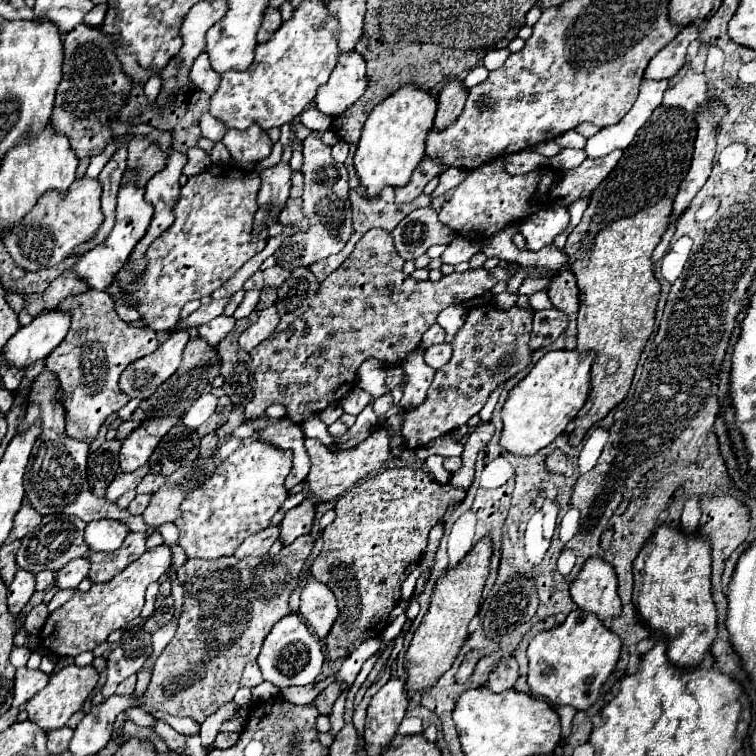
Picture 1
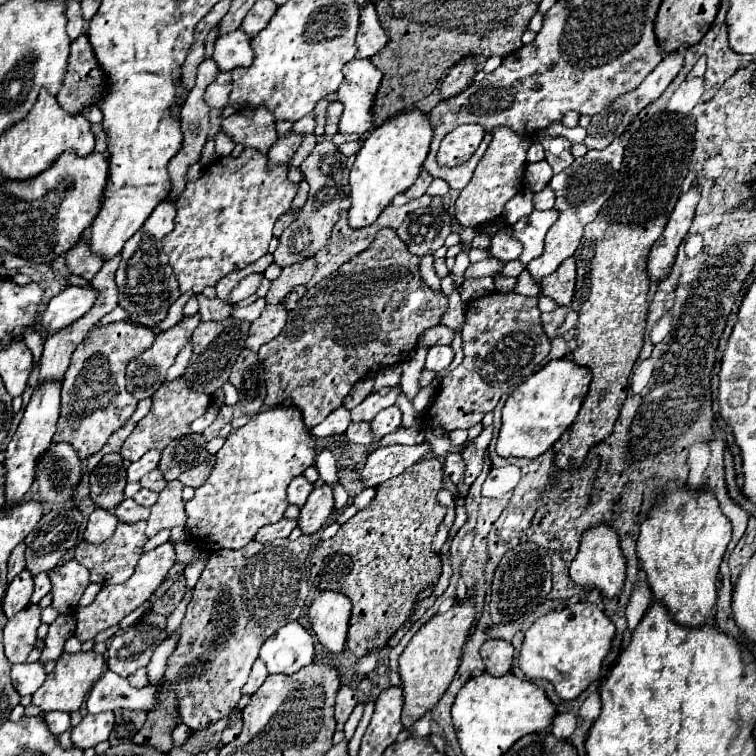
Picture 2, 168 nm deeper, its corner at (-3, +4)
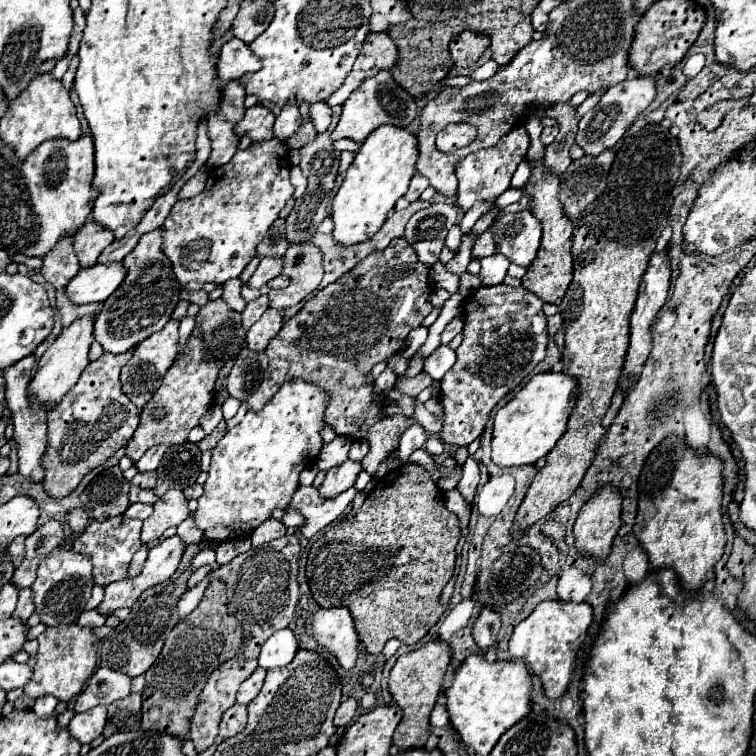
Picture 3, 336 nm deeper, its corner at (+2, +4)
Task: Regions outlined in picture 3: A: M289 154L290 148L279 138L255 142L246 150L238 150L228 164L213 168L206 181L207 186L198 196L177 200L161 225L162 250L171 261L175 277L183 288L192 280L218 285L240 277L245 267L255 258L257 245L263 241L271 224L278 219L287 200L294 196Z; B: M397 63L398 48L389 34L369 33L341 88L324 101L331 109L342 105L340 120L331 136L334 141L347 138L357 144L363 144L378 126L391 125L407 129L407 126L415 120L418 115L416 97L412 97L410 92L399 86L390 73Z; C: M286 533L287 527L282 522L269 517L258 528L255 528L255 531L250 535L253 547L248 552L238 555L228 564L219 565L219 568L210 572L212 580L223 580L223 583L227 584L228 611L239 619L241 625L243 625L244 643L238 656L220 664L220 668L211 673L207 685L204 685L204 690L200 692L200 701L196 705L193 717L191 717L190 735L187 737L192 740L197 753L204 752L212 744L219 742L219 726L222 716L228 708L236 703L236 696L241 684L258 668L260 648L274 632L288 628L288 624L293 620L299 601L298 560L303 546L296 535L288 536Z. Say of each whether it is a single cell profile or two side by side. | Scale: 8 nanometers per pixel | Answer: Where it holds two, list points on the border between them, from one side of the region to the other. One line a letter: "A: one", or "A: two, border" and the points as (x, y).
A: one
B: two, border (389, 71), (381, 70), (371, 77), (367, 77), (341, 104)
C: two, border (286, 535), (271, 539), (256, 548), (253, 547)

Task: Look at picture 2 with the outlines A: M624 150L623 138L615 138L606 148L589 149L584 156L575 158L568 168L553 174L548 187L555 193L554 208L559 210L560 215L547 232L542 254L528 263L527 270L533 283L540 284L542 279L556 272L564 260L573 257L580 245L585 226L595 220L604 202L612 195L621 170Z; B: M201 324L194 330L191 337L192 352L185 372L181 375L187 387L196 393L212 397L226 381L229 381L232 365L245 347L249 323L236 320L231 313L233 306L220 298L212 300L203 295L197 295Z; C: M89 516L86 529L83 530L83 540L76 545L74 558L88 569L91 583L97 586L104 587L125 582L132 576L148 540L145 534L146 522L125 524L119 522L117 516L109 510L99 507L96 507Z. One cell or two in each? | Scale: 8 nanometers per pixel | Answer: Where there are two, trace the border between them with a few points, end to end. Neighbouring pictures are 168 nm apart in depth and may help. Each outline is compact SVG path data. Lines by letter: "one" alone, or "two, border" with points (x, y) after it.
A: one
B: two, border (231, 315), (220, 321), (208, 320), (201, 322)
C: two, border (119, 522), (109, 538), (101, 543), (90, 543), (83, 539)

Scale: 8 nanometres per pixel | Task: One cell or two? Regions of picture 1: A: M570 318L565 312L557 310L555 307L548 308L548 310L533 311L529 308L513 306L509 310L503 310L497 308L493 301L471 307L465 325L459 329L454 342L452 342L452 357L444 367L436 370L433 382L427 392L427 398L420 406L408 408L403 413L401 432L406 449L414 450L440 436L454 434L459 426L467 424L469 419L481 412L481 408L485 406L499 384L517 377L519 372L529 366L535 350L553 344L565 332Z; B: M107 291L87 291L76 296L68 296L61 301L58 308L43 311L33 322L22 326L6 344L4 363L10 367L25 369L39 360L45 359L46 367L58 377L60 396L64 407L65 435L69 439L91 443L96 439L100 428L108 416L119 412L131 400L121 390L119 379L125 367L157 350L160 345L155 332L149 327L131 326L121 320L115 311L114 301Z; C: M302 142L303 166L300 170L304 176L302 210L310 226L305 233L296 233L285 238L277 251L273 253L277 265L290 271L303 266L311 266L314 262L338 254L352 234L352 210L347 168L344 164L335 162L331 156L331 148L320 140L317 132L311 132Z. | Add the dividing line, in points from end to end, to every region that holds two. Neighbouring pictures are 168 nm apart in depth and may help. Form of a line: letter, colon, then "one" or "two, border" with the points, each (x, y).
A: two, border (534, 311), (528, 340), (528, 344), (534, 350)
B: two, border (59, 308), (69, 315), (70, 324), (67, 333), (46, 356), (46, 359)
C: one

